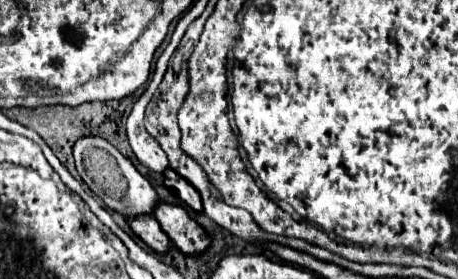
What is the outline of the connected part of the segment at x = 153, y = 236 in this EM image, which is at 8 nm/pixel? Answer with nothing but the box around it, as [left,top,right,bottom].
[129,217,171,253]

